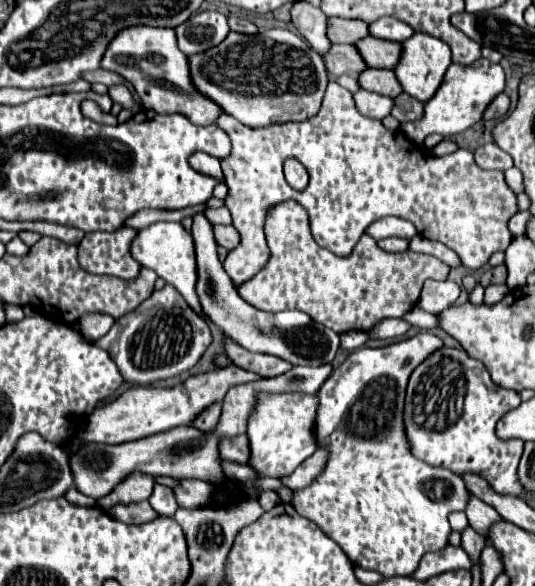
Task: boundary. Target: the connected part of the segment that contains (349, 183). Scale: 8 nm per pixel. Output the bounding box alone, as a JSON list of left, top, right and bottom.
[217,81,517,287]

